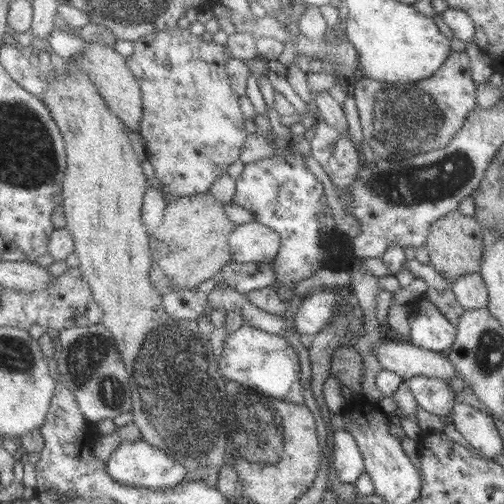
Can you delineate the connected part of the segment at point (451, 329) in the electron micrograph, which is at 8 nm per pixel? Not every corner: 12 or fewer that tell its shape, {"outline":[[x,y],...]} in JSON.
{"outline":[[428,298],[407,307],[410,340],[443,352],[458,325]]}

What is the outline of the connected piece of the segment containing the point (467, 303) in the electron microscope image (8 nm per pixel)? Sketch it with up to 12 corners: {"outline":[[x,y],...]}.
{"outline":[[480,272],[451,288],[466,310],[485,309],[489,287]]}

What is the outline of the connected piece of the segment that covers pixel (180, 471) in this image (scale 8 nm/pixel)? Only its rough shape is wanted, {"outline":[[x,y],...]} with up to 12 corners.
{"outline":[[141,437],[106,463],[117,482],[172,490],[188,470]]}

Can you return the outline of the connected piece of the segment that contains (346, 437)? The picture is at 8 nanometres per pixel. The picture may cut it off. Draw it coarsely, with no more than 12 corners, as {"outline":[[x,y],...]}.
{"outline":[[334,432],[334,467],[341,483],[366,473],[353,433]]}

